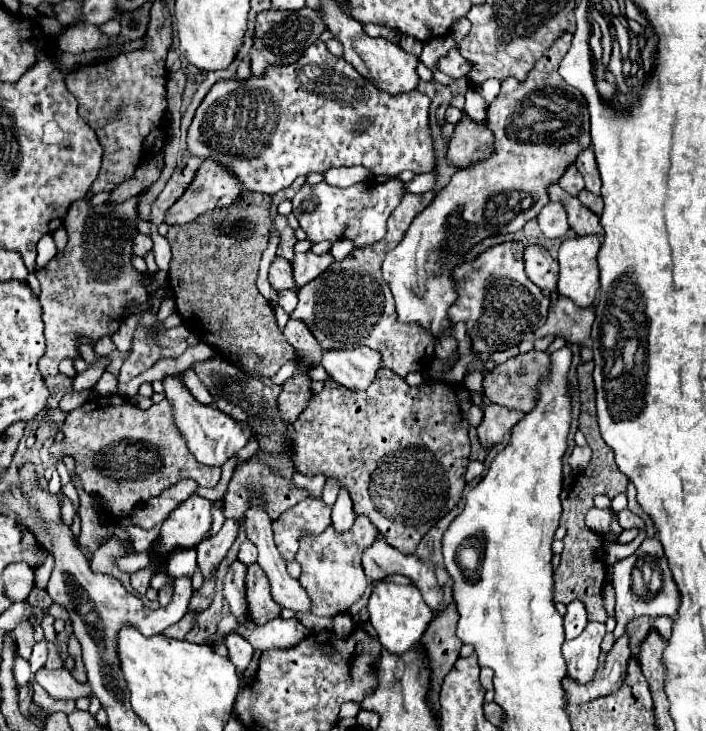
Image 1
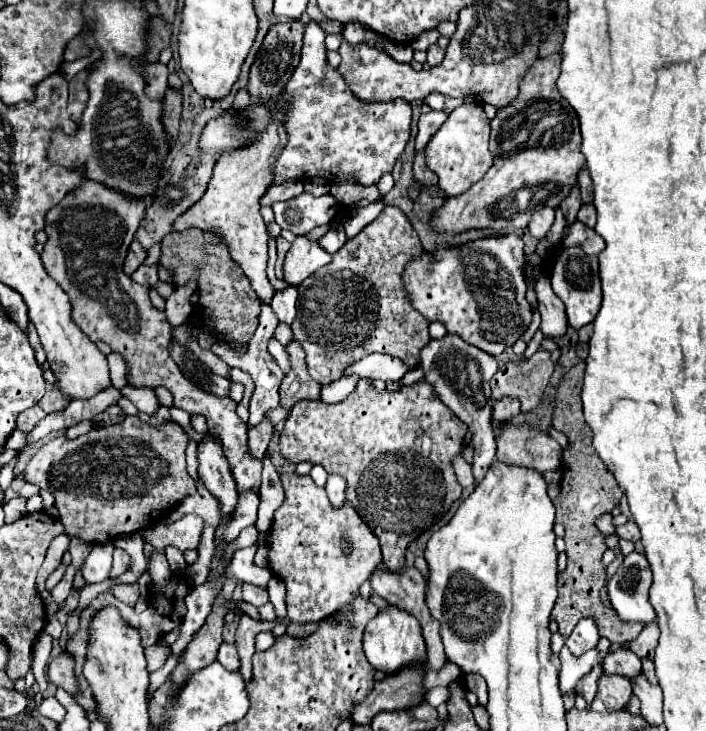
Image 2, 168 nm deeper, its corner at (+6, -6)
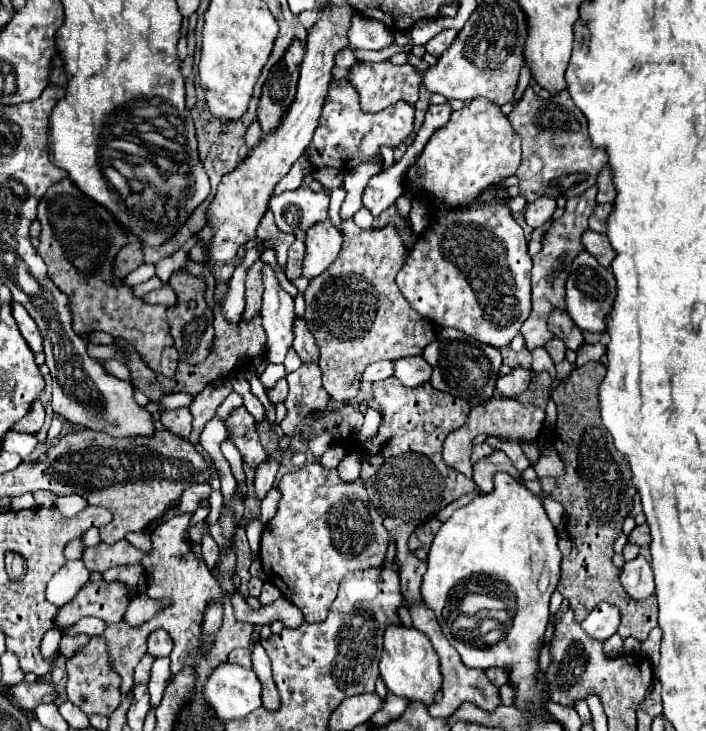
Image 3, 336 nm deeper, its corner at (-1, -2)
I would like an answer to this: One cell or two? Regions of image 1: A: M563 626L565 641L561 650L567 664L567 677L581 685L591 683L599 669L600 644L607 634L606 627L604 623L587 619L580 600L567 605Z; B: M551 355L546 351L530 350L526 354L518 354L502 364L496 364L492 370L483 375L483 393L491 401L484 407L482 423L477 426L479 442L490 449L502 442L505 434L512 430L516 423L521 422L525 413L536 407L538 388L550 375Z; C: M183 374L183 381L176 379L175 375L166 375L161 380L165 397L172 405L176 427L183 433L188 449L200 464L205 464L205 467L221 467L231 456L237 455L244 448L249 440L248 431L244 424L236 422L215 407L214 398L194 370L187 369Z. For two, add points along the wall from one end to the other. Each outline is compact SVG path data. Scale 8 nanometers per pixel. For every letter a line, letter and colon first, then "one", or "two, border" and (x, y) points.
A: two, border (588, 620), (578, 635), (565, 641)
B: two, border (491, 403), (518, 408), (524, 413)
C: two, border (183, 381), (182, 384), (195, 399), (206, 405), (213, 405)

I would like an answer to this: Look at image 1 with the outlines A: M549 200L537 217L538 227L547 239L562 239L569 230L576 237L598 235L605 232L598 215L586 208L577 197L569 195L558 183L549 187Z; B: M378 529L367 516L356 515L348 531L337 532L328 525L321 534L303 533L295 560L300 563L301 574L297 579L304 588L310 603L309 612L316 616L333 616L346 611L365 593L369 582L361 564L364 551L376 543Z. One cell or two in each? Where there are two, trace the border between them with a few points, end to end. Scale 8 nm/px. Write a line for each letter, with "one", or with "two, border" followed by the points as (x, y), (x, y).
A: two, border (551, 201), (557, 201), (563, 207), (570, 229)
B: one

